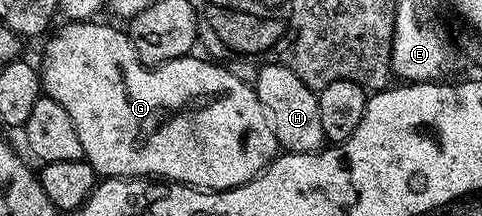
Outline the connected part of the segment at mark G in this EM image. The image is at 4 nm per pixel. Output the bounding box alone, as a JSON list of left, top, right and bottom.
[40,21,280,189]

